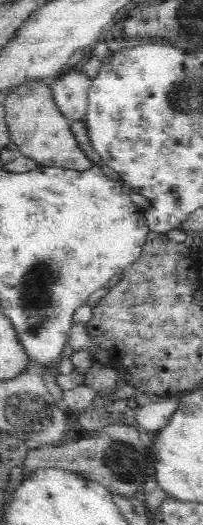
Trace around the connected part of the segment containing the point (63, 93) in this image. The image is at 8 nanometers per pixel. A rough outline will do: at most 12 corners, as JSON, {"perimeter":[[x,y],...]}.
{"perimeter":[[79,67],[50,82],[70,123],[84,120],[92,79]]}

